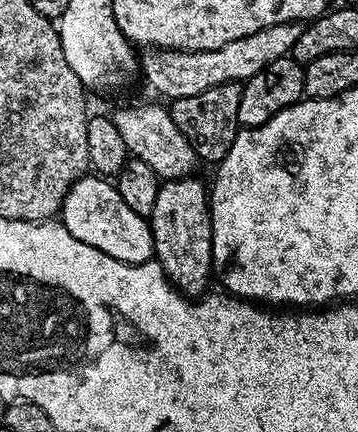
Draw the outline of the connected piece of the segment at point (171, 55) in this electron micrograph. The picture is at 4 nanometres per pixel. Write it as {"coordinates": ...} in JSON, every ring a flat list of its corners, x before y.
{"coordinates":[[297,22,267,26,263,30,255,30,255,34,247,34,247,38,235,38,235,42,227,42,227,46,219,46,215,50,203,50,202,52,177,52,173,48,151,48,140,53,139,68,143,76,149,79,150,86,159,95,166,96,166,101,191,98,191,94,203,94,203,90,211,90,211,86,241,84,250,80,255,74,259,74,259,70,263,70,263,66,271,66,271,62,275,62,275,58,290,55,301,29,302,25]]}

